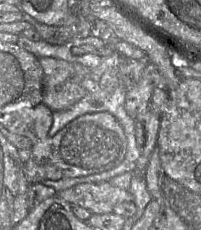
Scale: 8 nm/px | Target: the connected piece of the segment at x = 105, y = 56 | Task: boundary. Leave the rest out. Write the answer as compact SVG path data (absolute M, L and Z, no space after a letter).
M21 34L19 35L17 45L22 49L32 53L37 58L51 57L61 59L70 63L81 64L91 70L93 80L99 81L98 85L94 88L94 91L88 92L71 108L65 111L52 112L53 123L48 132L49 137L53 137L68 123L81 115L98 112L108 112L113 115L120 123L127 139L126 156L122 163L114 169L85 177L61 179L59 181L45 180L41 184L47 187L52 187L56 192L60 192L77 184L96 183L102 181L109 182L115 176L121 175L126 172L133 172L136 168L136 163L139 158L139 150L137 147L135 136L135 120L131 118L125 110L127 89L119 80L119 65L123 62L123 59L127 58L124 58L117 51L115 51L114 45L108 45L100 38L94 37L92 35L86 38L72 40L64 45L51 45L42 40L31 41Z

